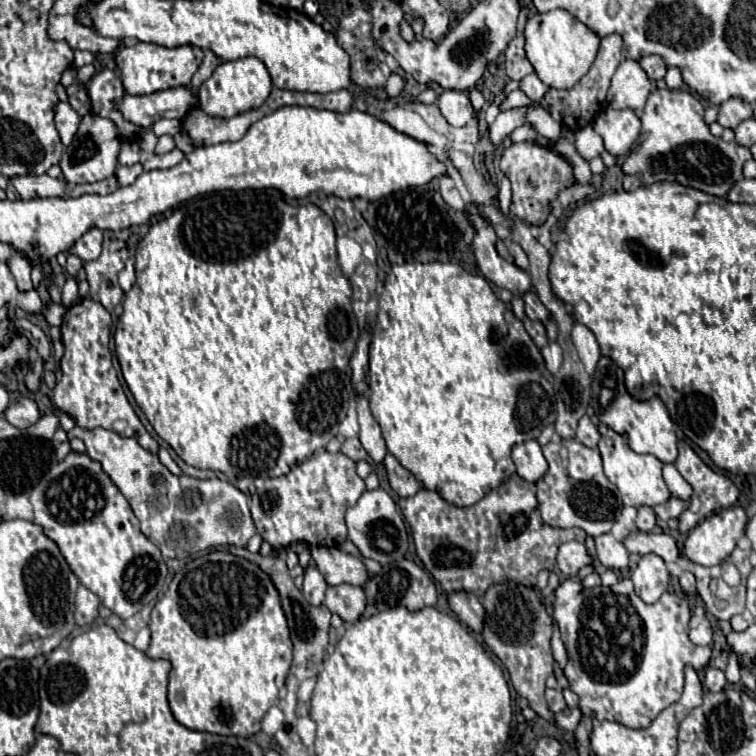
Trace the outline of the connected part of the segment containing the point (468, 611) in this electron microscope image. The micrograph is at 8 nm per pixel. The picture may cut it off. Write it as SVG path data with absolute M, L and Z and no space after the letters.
M451 593L449 595L449 607L455 611L455 615L475 633L483 631L485 623L485 609L473 593Z

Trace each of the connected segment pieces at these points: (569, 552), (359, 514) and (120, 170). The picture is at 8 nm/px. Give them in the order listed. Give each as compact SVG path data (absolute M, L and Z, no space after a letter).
M569 541L561 545L557 555L557 565L565 577L575 577L575 573L589 563L593 563L593 557L589 555L585 543Z
M383 489L365 491L359 497L359 501L347 509L345 521L347 521L347 529L349 529L349 539L355 543L355 547L361 551L363 557L369 557L381 565L389 565L389 563L405 557L405 553L409 549L405 521L401 517L401 511L397 509L395 501L391 499L391 495L385 493Z
M135 163L131 167L117 167L117 179L121 185L131 185L143 173L143 163Z

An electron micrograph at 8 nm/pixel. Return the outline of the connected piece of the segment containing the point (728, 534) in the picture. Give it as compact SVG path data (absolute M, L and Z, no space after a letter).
M741 507L723 509L701 521L689 531L683 543L683 557L699 565L719 565L735 549L737 539L745 533L747 515Z

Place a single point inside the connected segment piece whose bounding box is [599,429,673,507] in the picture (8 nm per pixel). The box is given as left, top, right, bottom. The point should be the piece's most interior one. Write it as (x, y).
(638, 477)

